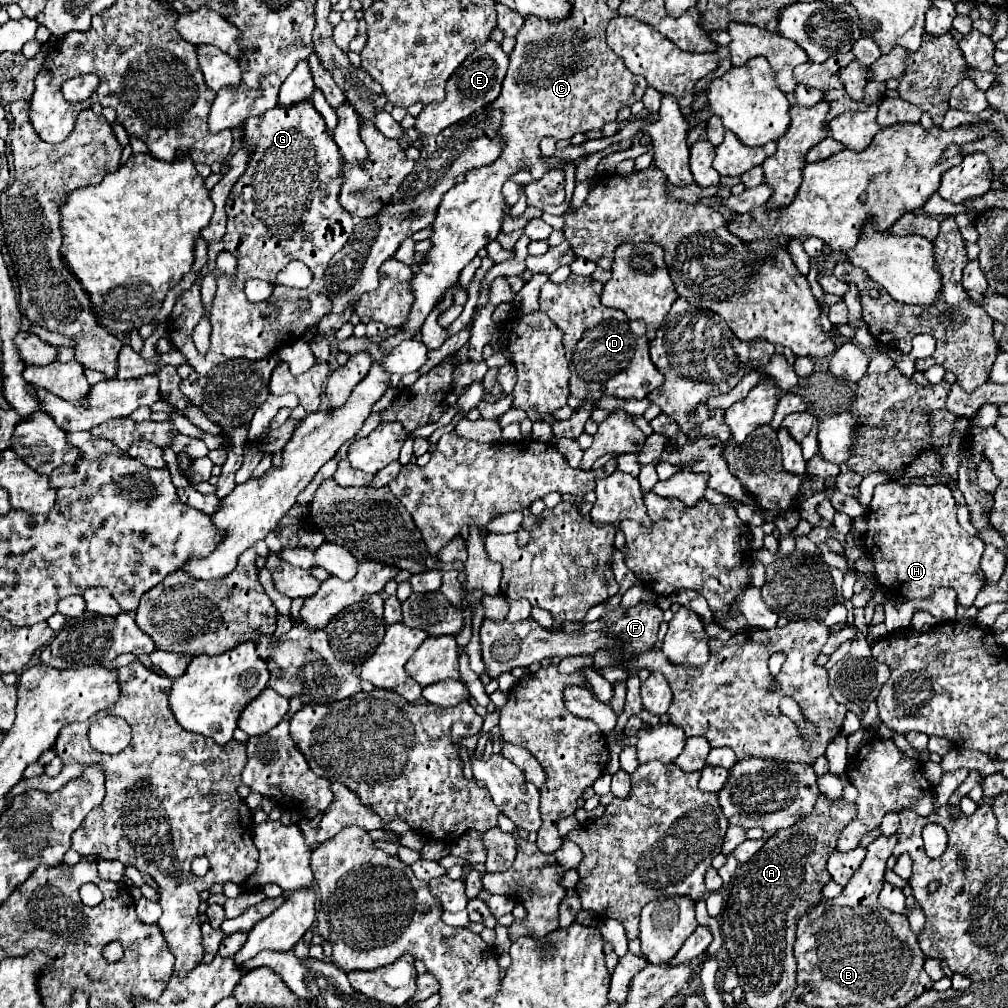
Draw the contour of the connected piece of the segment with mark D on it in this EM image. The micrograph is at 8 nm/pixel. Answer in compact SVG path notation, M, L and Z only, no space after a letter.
M571 274L563 284L547 282L541 288L541 310L563 330L565 350L569 358L569 390L581 400L599 400L601 396L635 398L641 400L665 378L649 358L649 340L645 336L643 322L631 322L621 310L613 310L601 304L603 284L593 278L581 278Z

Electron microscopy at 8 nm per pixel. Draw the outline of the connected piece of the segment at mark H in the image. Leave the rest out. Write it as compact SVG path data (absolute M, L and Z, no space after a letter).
M899 482L875 486L875 494L867 512L867 532L863 536L863 542L869 558L873 558L875 578L885 590L925 592L925 596L931 596L941 586L951 586L957 592L957 602L961 606L971 606L975 596L983 588L979 560L985 544L981 538L965 532L957 522L955 498L951 496L951 490L947 486L903 486Z

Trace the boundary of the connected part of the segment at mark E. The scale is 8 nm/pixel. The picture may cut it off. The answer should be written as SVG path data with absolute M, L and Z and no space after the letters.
M489 40L485 42L485 46L479 46L473 54L469 54L469 58L465 58L465 62L449 78L447 98L443 102L431 102L421 110L421 114L415 120L415 130L421 136L433 136L445 130L447 126L459 122L461 118L469 116L471 112L489 106L501 94L501 84L507 68L509 68L509 56L501 50L499 44Z

